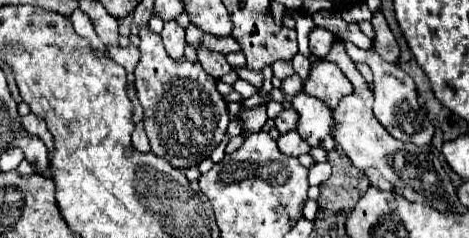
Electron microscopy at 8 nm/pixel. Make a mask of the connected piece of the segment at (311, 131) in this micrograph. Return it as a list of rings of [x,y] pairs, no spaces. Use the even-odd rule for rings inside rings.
[[[299,92],[291,98],[291,108],[299,114],[297,132],[309,146],[323,150],[335,148],[333,136],[329,134],[329,126],[333,126],[333,116],[325,102]]]

